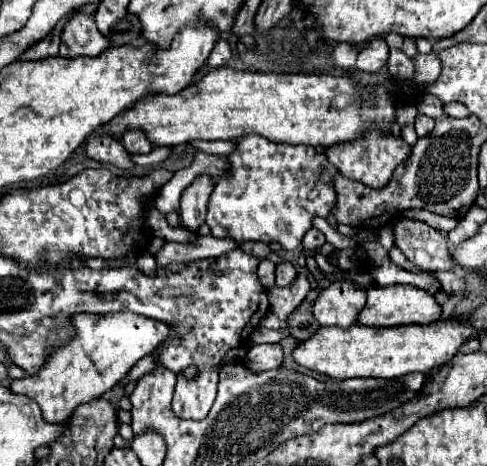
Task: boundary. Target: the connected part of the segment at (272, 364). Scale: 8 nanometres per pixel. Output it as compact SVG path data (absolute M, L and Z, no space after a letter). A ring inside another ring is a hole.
M257 344L247 350L245 364L253 372L263 372L271 368L279 368L283 362L283 348L281 344Z

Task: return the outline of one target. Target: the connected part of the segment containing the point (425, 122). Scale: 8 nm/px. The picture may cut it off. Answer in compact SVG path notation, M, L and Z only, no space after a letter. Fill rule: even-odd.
M419 114L419 116L415 118L415 130L417 130L417 136L427 136L427 134L433 130L433 126L435 126L433 118L429 118L429 116L425 116L425 114Z

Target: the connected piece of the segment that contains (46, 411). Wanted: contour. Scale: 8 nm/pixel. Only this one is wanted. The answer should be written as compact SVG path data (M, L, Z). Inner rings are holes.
M125 310L113 314L73 314L71 326L75 326L77 334L69 342L57 344L35 376L25 376L11 384L13 392L27 394L35 400L43 418L53 424L65 422L79 404L101 398L119 384L143 356L155 352L155 346L159 346L167 334L171 334L161 322Z

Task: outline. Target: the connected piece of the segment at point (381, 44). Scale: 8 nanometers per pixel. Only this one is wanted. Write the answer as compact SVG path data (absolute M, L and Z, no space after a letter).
M385 38L369 40L357 58L357 70L361 72L379 72L389 58L389 46Z

